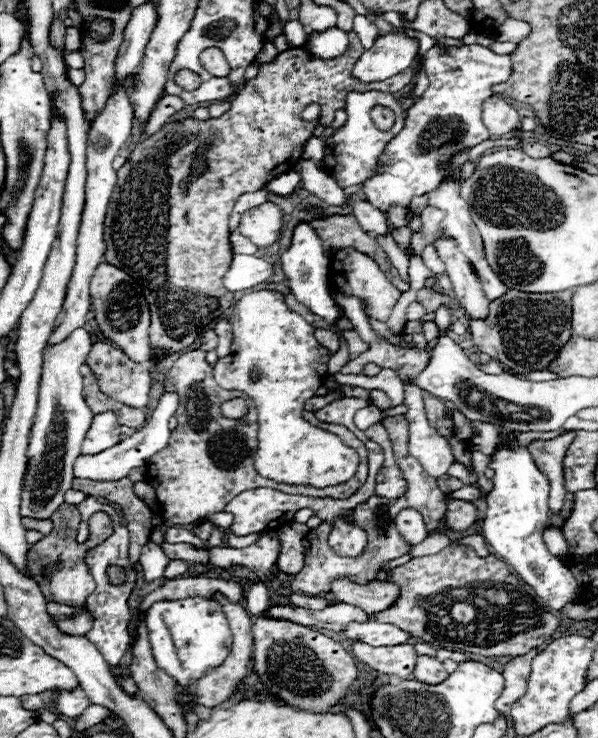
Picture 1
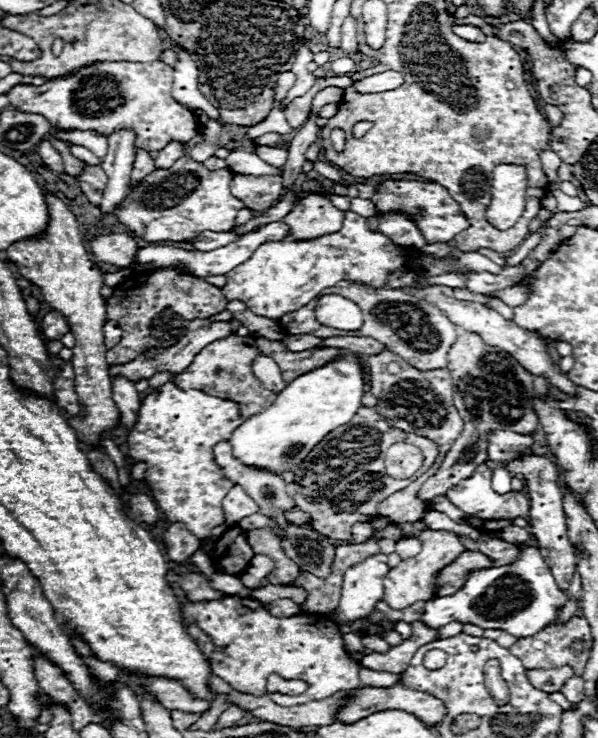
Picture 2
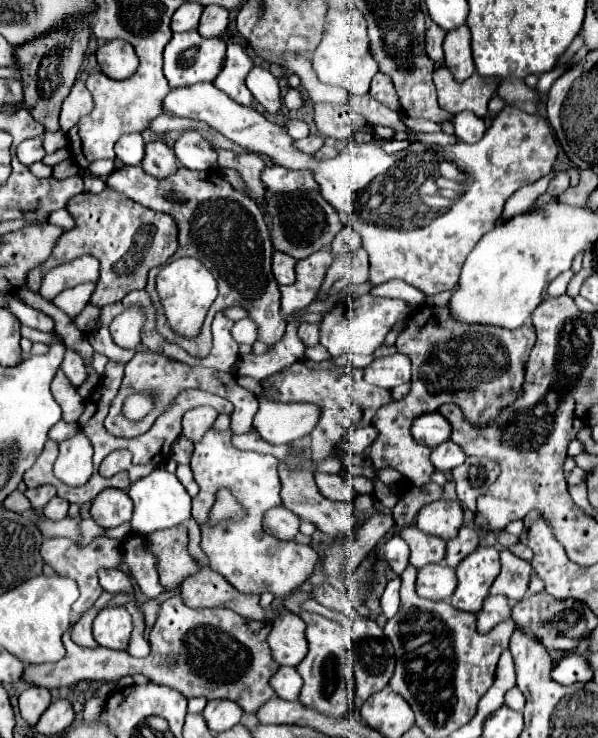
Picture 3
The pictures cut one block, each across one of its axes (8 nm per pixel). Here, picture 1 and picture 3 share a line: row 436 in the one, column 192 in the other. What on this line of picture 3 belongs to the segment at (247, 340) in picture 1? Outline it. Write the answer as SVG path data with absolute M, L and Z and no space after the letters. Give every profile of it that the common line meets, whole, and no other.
M176 258L164 268L160 268L156 276L156 292L160 296L168 326L184 338L196 338L200 334L206 312L218 294L216 280L196 258Z

